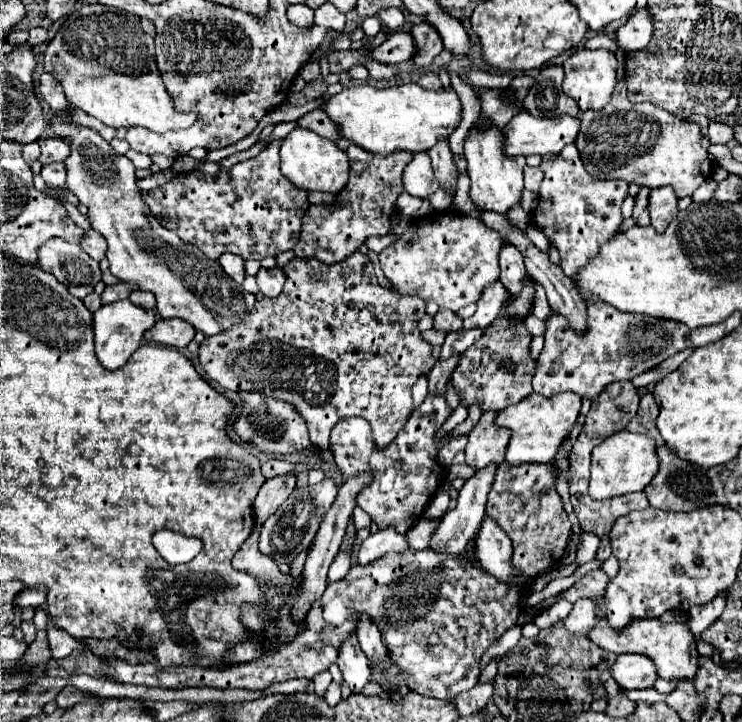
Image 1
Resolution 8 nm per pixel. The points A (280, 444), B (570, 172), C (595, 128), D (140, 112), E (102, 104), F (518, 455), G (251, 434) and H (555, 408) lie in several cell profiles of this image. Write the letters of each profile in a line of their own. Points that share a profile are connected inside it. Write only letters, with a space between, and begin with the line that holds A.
A G
B
C
D E
F H

